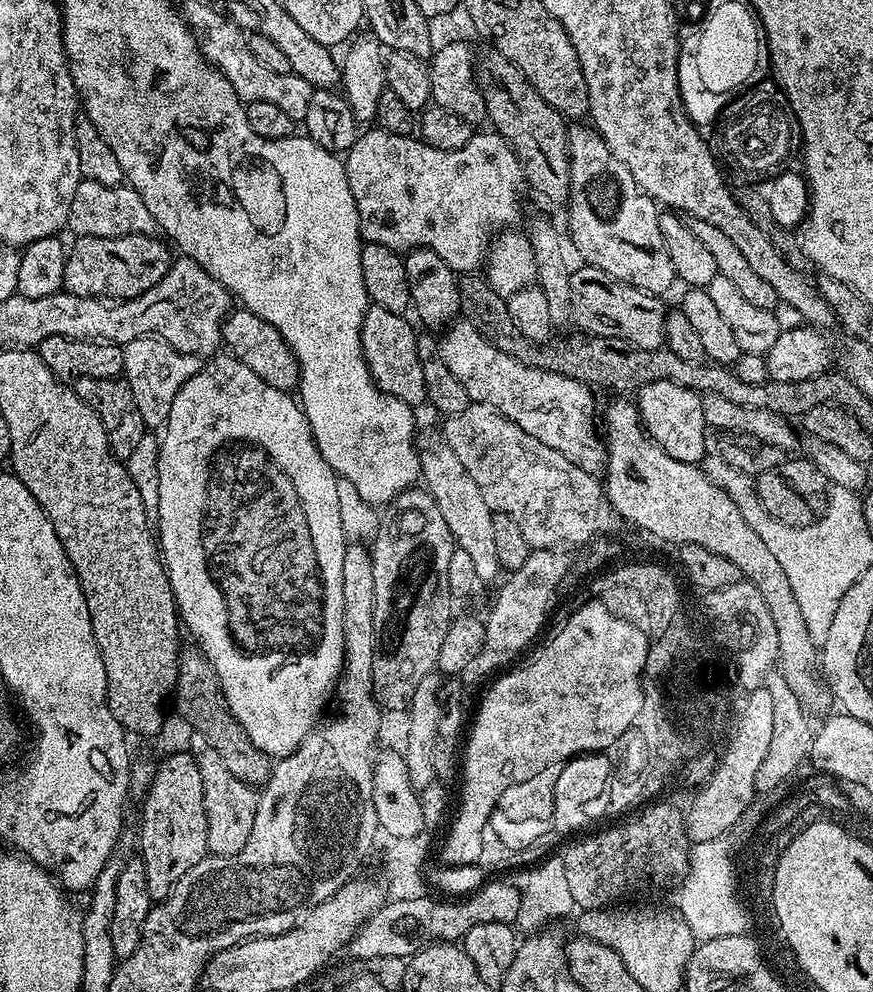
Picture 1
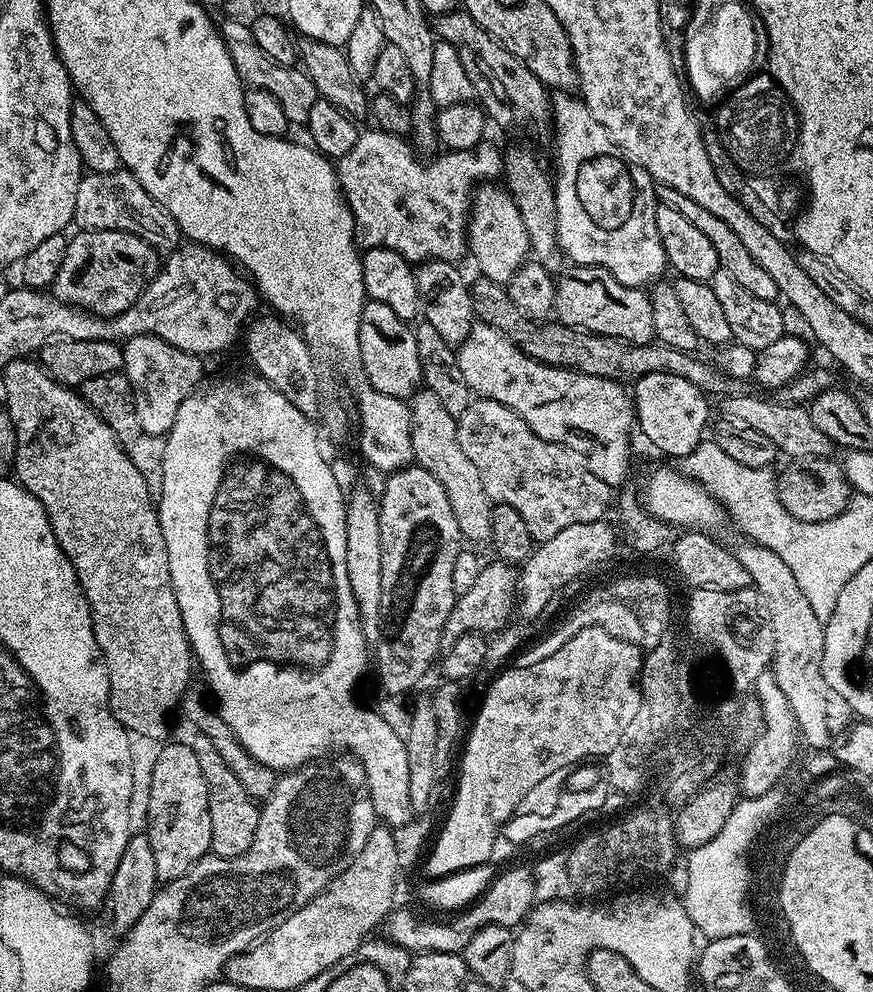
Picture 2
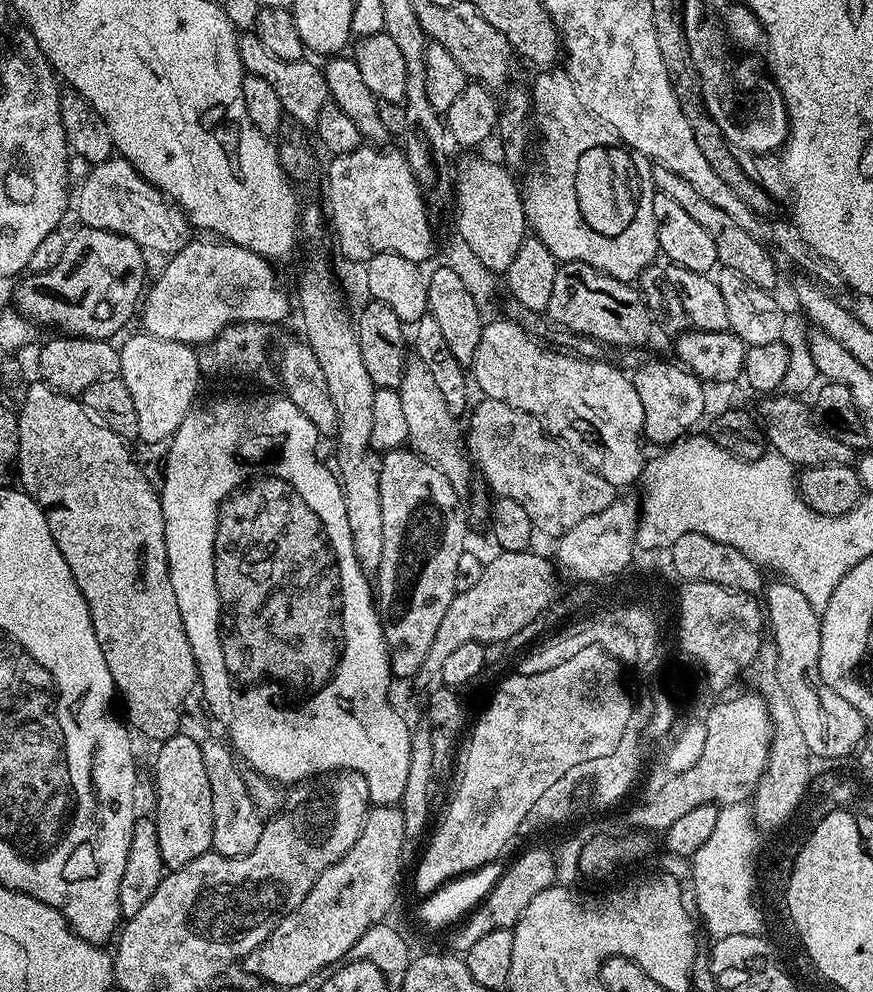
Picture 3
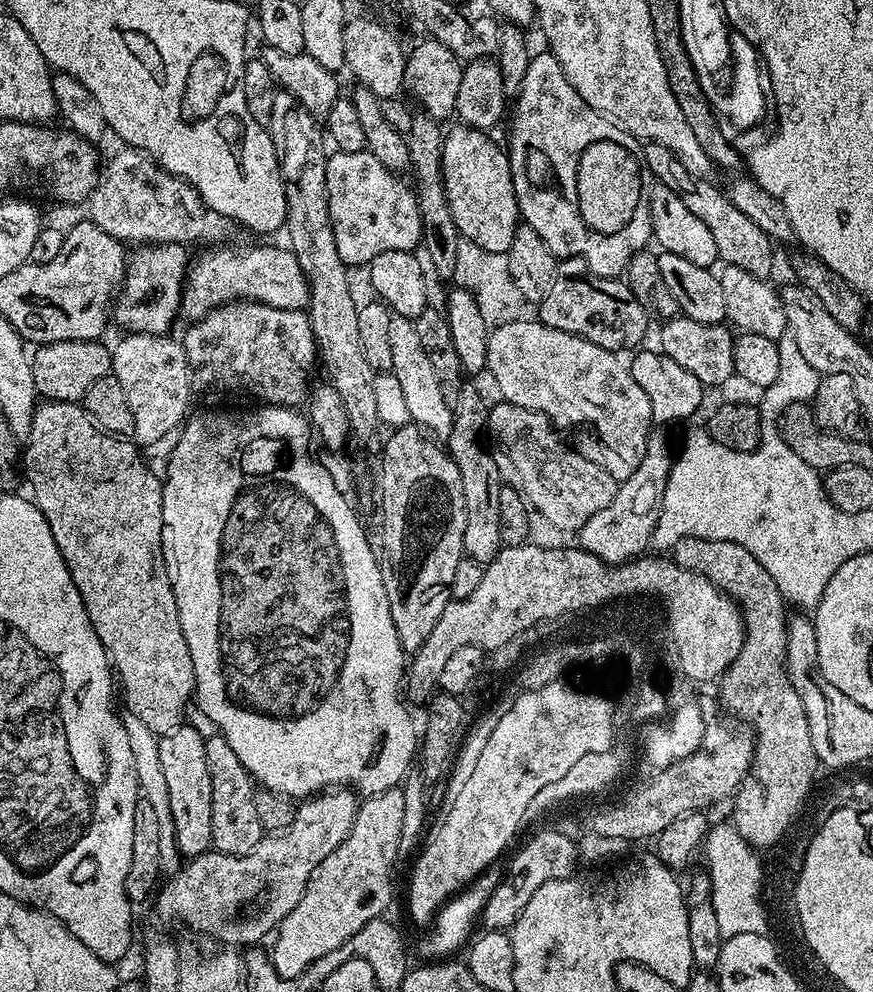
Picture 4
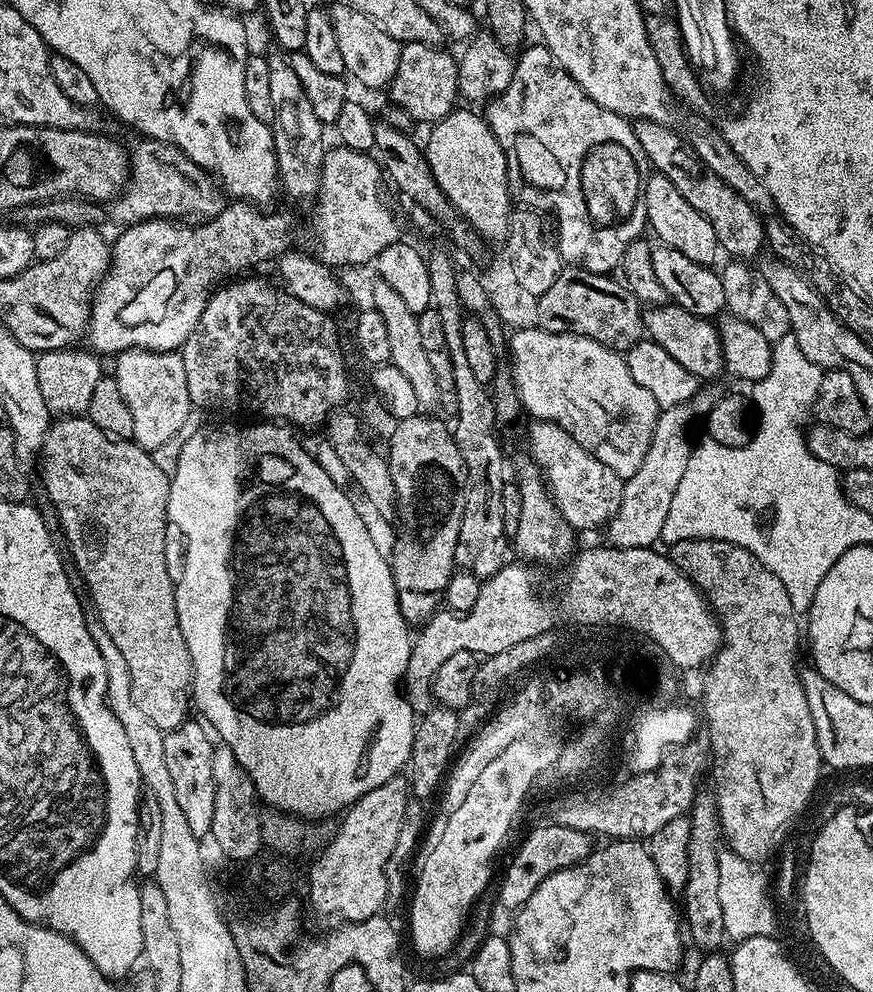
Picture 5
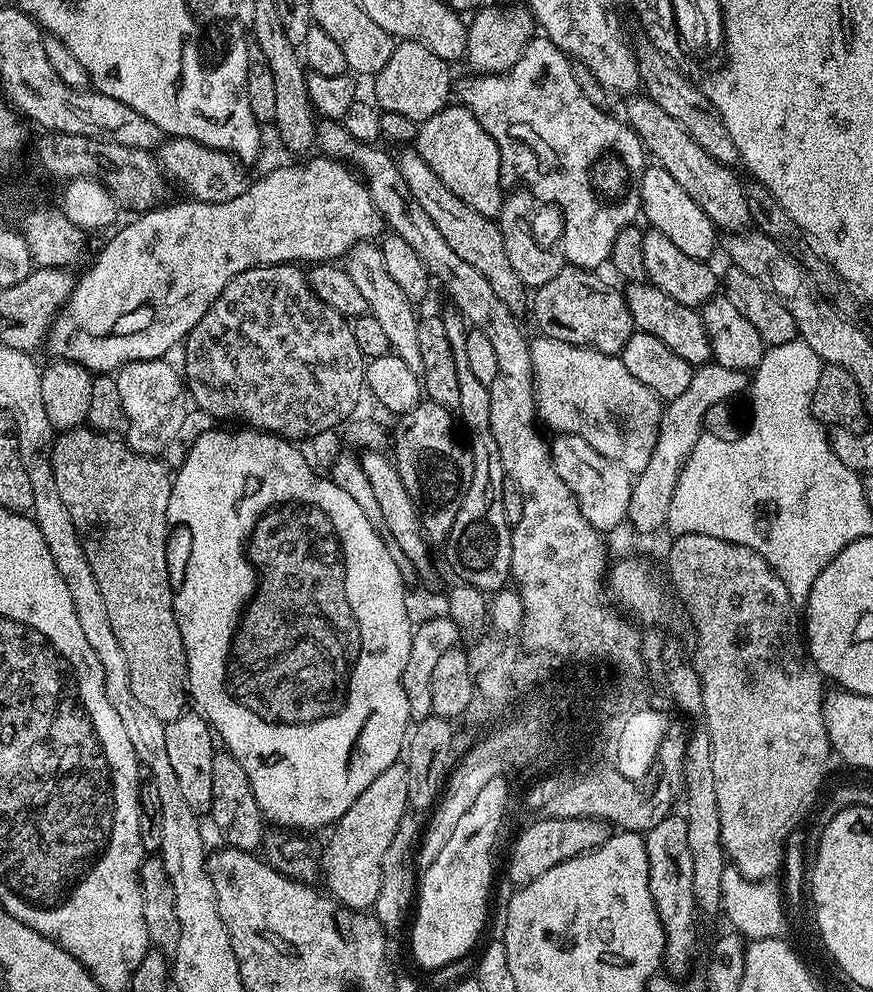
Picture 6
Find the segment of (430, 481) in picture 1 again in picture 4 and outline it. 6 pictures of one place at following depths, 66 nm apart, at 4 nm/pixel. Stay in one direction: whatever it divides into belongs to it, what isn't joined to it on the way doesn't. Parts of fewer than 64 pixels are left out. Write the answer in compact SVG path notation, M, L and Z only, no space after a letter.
M395 314L390 318L390 358L390 372L391 375L396 375L396 384L400 387L397 388L398 394L406 402L406 410L410 410L411 423L433 437L447 438L452 429L454 410L446 406L442 398L442 386L438 386L438 373L434 371L426 349L422 347L415 323Z

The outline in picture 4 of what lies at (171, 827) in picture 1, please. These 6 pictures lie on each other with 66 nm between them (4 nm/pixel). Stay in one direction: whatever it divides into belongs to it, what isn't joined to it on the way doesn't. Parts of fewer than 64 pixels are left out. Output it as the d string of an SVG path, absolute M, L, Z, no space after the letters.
M188 722L181 723L180 727L158 739L158 762L162 762L162 775L166 778L166 791L170 794L176 845L184 858L201 856L212 848L210 770L206 767L205 739L205 733L191 728Z

